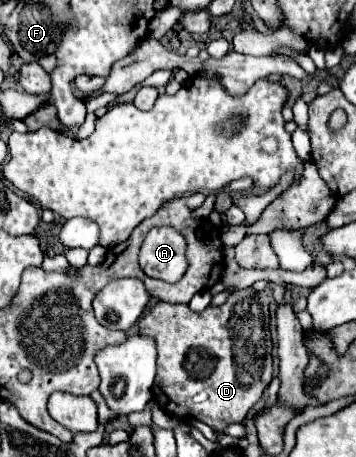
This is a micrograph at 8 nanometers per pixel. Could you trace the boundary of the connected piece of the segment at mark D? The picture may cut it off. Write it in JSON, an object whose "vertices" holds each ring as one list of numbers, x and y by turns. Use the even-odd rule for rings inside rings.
{"vertices":[[242,288,242,290,236,290,228,296,228,300,222,304,222,306,208,306,206,310,202,312,192,312,188,308,188,304,168,304,168,302,156,302,156,306,138,322,140,326,140,332,142,334,150,334,154,332,156,336,156,344,158,344,158,374,156,374,156,382,154,382,154,400,156,404,170,416,176,416,176,418,196,418,196,420,202,420,204,424,212,426,214,430,224,430,226,426,234,424,234,422,242,422,250,408,262,398,262,392,268,388,270,380,274,378,274,368,272,368,272,340,270,340,270,298,266,292,256,292,254,288]]}

